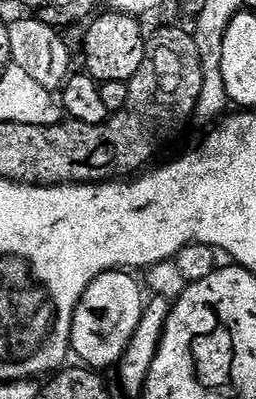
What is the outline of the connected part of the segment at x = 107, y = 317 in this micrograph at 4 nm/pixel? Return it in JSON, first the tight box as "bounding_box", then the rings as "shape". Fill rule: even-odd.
{"bounding_box":[71,271,145,371],"shape":[[[109,271],[98,275],[86,287],[78,307],[74,311],[71,352],[81,357],[85,366],[105,371],[119,366],[126,347],[138,331],[138,323],[144,314],[145,290],[128,271]],[[144,292],[144,293],[143,293]]]}

